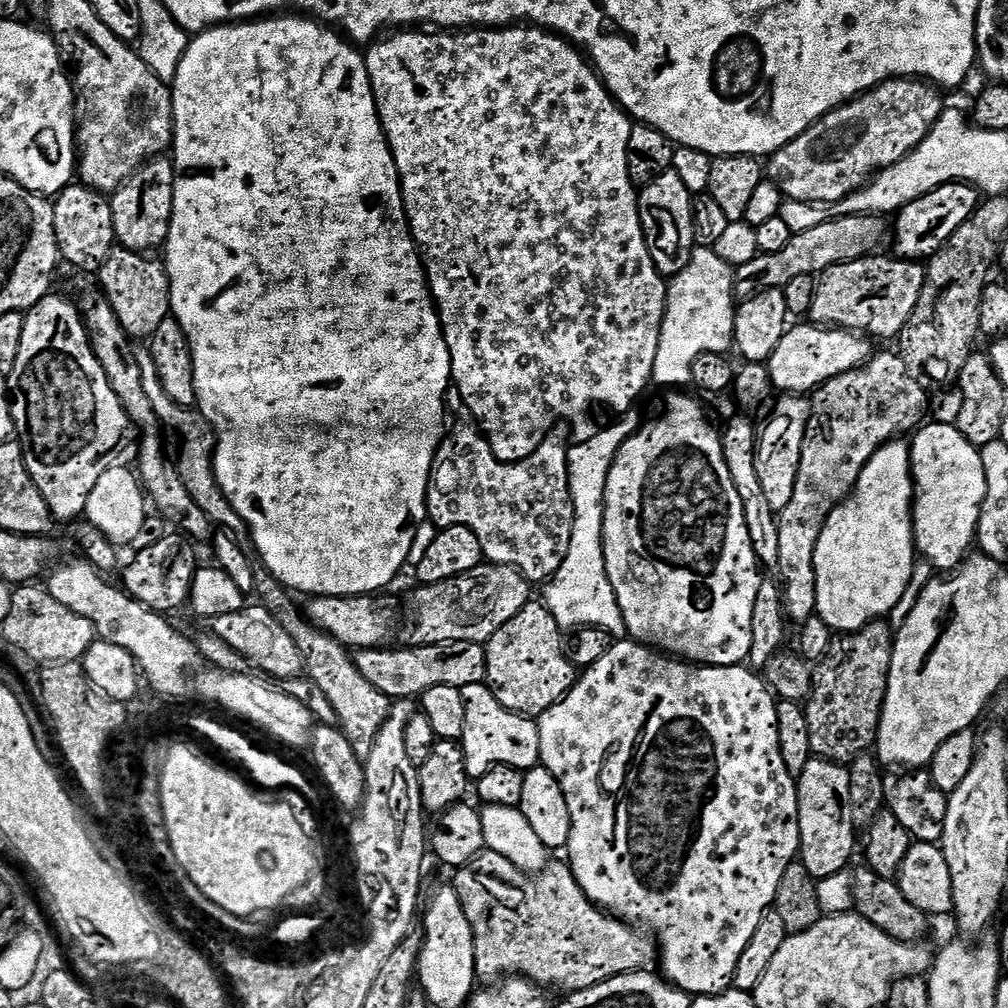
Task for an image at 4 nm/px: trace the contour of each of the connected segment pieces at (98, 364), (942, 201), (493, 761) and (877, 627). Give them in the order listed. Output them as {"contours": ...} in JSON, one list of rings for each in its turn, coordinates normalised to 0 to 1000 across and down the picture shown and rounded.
{"contours":[[[[49,292],[43,294],[24,314],[22,343],[18,343],[18,359],[14,359],[14,367],[10,371],[10,393],[12,396],[14,429],[26,445],[24,457],[30,466],[30,470],[34,474],[34,482],[38,482],[38,486],[42,486],[42,494],[46,494],[46,502],[50,502],[52,511],[57,517],[71,516],[70,518],[75,518],[83,512],[85,494],[89,494],[89,486],[93,486],[97,474],[101,474],[101,470],[105,470],[105,466],[109,466],[113,463],[116,457],[118,457],[115,455],[126,446],[127,439],[129,439],[130,437],[132,439],[133,422],[125,411],[121,399],[113,391],[113,387],[105,375],[105,367],[101,367],[101,359],[93,351],[91,340],[87,337],[87,325],[83,322],[78,305],[76,305],[74,301],[70,302],[65,295],[56,293],[57,292]]],[[[955,181],[936,183],[923,192],[902,198],[899,205],[887,214],[888,253],[899,258],[920,259],[928,250],[935,248],[935,244],[938,244],[942,232],[946,232],[946,228],[950,228],[954,220],[962,217],[973,201],[973,191],[965,184]]],[[[483,678],[462,681],[456,688],[458,696],[462,696],[462,724],[458,737],[465,771],[474,772],[490,760],[523,764],[536,758],[536,733],[531,713],[502,704],[502,700],[490,692]]],[[[866,617],[854,627],[842,627],[826,634],[821,648],[809,660],[806,688],[798,702],[800,716],[804,716],[807,751],[844,756],[868,739],[881,684],[886,638],[886,624],[877,617]]]]}

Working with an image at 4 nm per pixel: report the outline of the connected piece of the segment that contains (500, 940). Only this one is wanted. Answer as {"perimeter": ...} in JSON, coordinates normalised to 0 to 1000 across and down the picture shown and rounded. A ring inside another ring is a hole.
{"perimeter":[[[481,843],[455,862],[451,869],[450,880],[470,927],[472,966],[477,973],[519,970],[541,982],[553,980],[566,986],[593,978],[610,968],[646,961],[647,952],[649,956],[652,951],[648,934],[638,924],[628,923],[618,913],[592,901],[577,879],[573,879],[563,856],[548,855],[538,864],[524,868],[498,851],[498,847]]]}

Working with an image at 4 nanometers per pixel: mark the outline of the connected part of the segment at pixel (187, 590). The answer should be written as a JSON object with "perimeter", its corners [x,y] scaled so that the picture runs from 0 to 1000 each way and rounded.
{"perimeter":[[[179,530],[163,532],[147,540],[127,560],[121,582],[128,591],[160,609],[171,609],[174,603],[188,598],[192,569],[196,563],[191,537]]]}

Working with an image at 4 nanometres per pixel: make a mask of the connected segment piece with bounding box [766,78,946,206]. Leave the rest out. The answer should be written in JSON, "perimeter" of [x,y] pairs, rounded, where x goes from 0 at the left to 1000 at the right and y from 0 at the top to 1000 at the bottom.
{"perimeter":[[[913,77],[878,79],[857,94],[834,103],[826,111],[820,111],[790,139],[785,139],[780,146],[772,148],[761,160],[761,174],[781,197],[814,204],[829,202],[832,198],[839,197],[844,190],[857,186],[869,172],[891,162],[917,140],[922,127],[937,112],[938,100],[933,94],[935,91],[932,86]]]}

